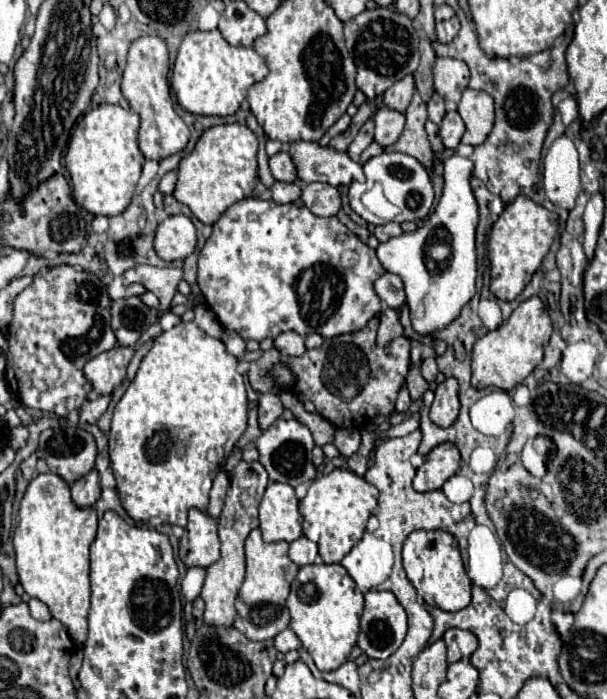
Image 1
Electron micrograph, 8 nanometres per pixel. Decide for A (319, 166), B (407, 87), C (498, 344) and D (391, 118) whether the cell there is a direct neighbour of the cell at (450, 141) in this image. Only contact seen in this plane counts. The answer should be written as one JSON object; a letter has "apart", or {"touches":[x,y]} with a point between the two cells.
{"A":"apart","B":"apart","C":"apart","D":"apart"}

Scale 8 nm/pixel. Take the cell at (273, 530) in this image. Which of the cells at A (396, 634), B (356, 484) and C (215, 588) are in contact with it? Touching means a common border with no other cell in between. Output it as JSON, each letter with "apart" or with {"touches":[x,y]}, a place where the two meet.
{"A":"apart","B":{"touches":[302,517]},"C":{"touches":[259,503]}}

